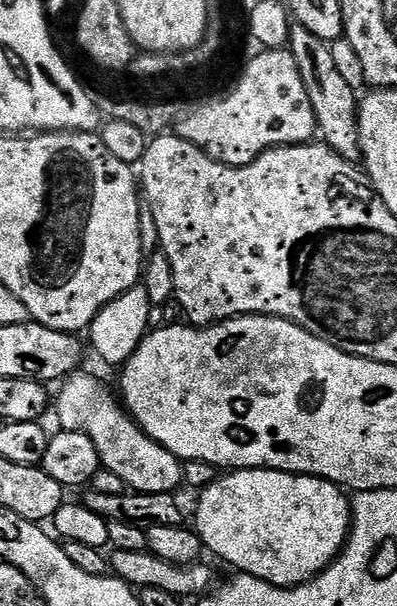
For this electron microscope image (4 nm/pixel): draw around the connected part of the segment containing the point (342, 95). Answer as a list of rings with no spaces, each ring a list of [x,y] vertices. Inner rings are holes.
[[[297,27],[290,32],[287,48],[299,67],[299,75],[303,75],[307,95],[311,95],[311,107],[315,111],[320,140],[334,149],[345,161],[360,162],[362,160],[361,140],[357,126],[359,97],[355,90],[347,87],[346,81],[340,77],[335,62],[331,60],[329,45],[323,39],[311,35],[311,31]]]

